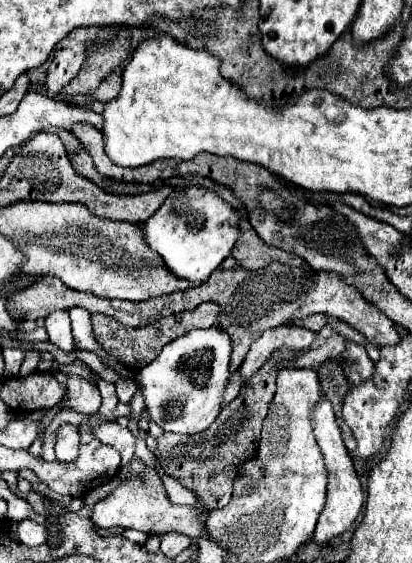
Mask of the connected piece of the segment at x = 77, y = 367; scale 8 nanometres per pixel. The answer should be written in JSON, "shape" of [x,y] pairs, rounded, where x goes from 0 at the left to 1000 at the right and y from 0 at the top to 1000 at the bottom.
{"shape":[[[184,639],[182,643],[165,648],[143,647],[143,659],[153,661],[165,668],[189,666],[194,670],[201,670],[204,673],[218,675],[221,659],[194,639]]]}

